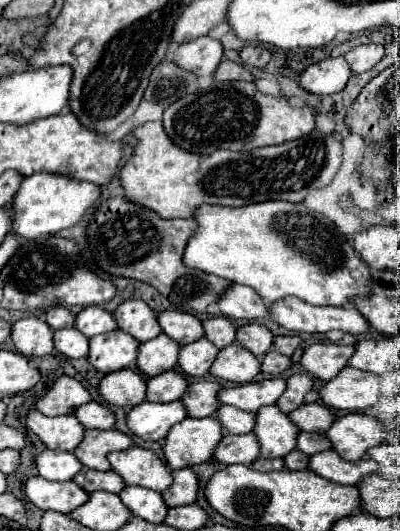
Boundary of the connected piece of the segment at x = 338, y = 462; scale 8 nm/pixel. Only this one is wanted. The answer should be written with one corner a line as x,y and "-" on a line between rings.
327,450
327,452
319,452
311,456
309,468
315,474
337,484
359,484
365,476
375,474
379,470
379,464
371,458
349,462
349,460
339,458
335,450

